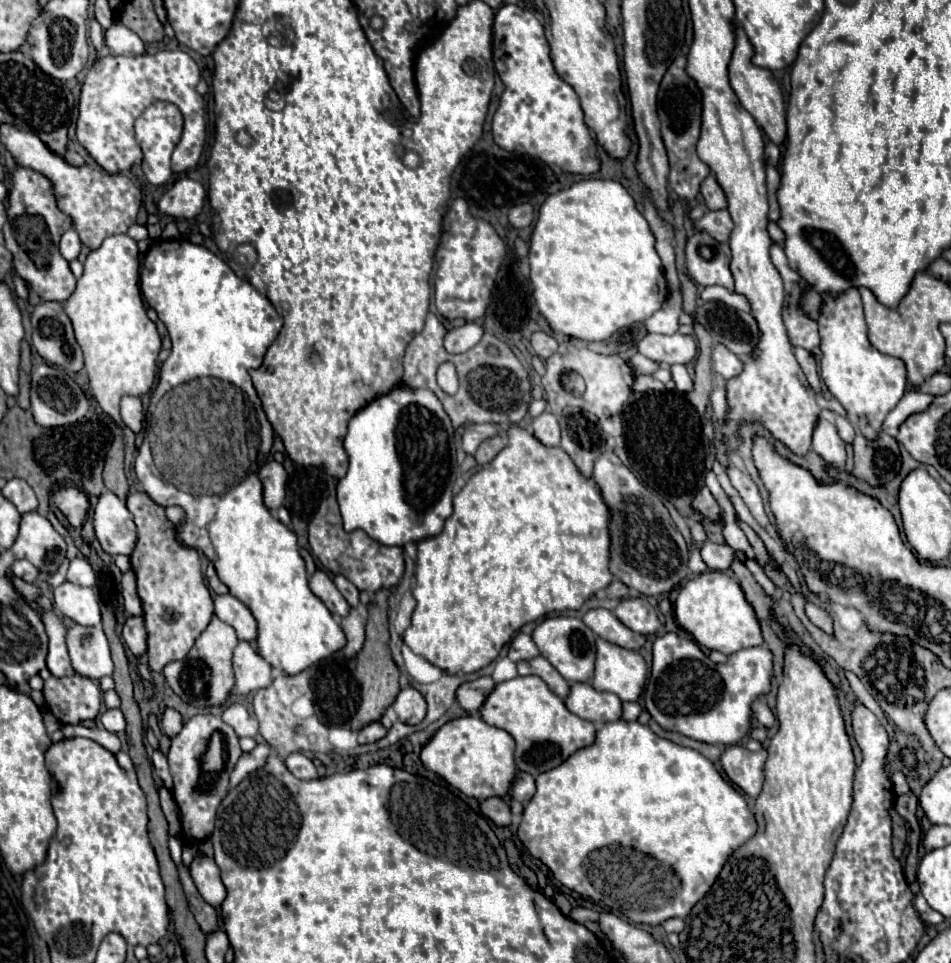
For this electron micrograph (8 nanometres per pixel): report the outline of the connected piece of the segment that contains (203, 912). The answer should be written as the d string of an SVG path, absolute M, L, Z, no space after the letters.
M180 864L178 866L178 872L180 872L180 882L182 882L182 888L184 888L184 894L188 898L188 904L190 904L190 910L198 922L198 926L204 930L204 932L212 932L218 928L218 916L216 916L216 910L200 896L198 888L194 886L192 882L192 876L188 872L188 866L186 864Z

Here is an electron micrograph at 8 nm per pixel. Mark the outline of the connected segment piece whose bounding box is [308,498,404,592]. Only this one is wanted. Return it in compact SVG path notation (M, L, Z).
M336 498L322 500L316 516L312 518L308 526L308 540L312 552L318 556L318 560L324 564L326 570L332 574L346 576L352 584L356 584L358 590L370 590L376 592L378 588L390 588L396 586L404 572L404 552L400 546L384 546L376 540L372 540L364 530L346 532L342 528L342 516L338 510Z

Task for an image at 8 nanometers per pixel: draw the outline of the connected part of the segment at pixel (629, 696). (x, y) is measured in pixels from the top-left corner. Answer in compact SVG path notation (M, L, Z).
M596 638L596 666L590 684L596 690L612 692L620 700L638 700L646 684L646 662L634 652Z

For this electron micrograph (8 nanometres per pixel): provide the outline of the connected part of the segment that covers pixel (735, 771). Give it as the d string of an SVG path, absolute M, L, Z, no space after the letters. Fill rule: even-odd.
M728 746L724 748L722 756L720 756L720 764L726 772L726 776L738 786L742 788L748 796L756 798L762 790L762 766L766 762L766 750L758 750L758 752L750 752L744 746Z

